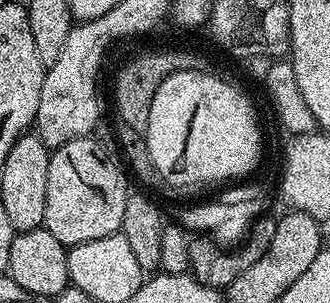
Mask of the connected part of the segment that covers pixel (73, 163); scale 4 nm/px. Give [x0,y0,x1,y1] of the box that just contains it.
[42,135,129,247]

